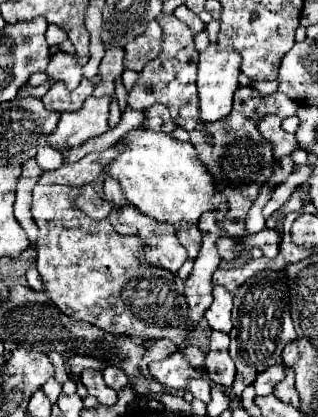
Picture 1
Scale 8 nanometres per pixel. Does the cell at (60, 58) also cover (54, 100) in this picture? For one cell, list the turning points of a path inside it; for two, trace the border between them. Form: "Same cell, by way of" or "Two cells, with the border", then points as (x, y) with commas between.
Two cells, with the border (52, 83), (63, 81), (65, 86), (70, 91), (73, 91), (80, 85), (83, 78)

